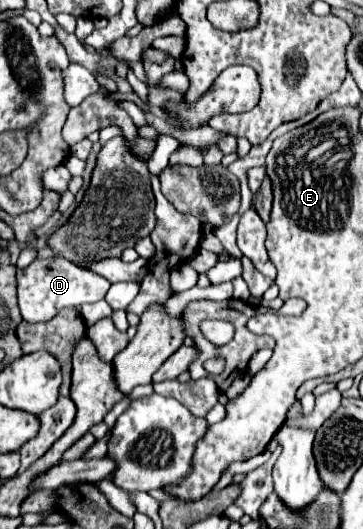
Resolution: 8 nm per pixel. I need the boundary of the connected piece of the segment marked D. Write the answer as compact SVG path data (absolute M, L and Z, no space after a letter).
M66 259L34 261L26 269L18 271L16 277L20 311L44 311L44 321L52 319L64 307L80 307L82 303L94 303L98 299L104 299L110 287L110 281L106 281L104 277L80 269L78 265Z

